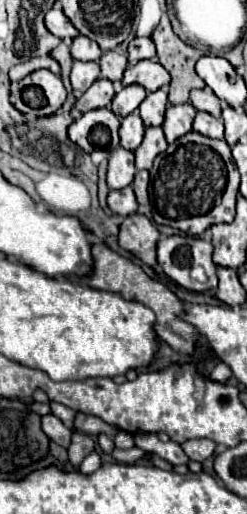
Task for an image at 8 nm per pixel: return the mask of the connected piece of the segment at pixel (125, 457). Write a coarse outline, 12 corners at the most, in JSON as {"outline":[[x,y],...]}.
{"outline":[[113,449],[113,459],[119,463],[135,463],[145,451],[133,449]]}

